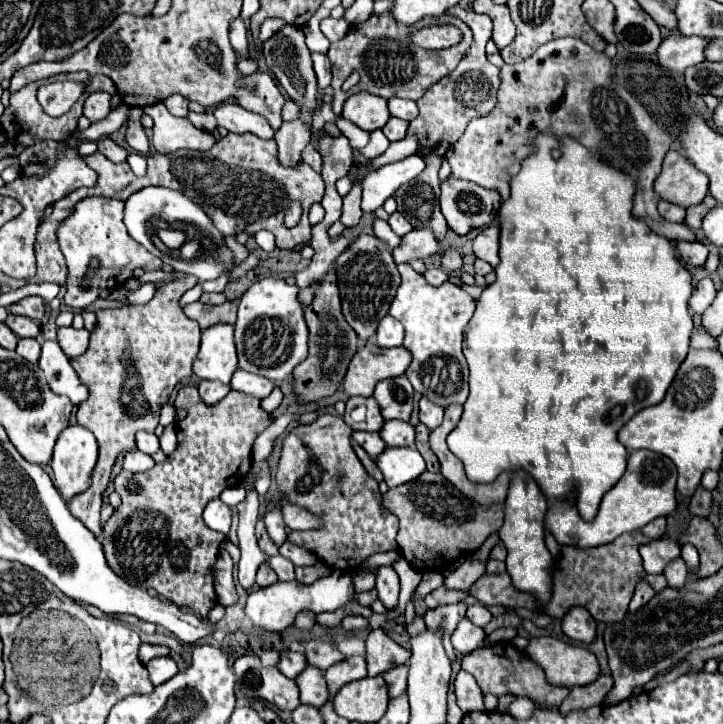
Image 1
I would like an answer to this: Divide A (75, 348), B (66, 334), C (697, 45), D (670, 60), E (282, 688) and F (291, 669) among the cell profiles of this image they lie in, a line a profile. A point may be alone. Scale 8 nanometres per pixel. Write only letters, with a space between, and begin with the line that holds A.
A B
C D
E
F

